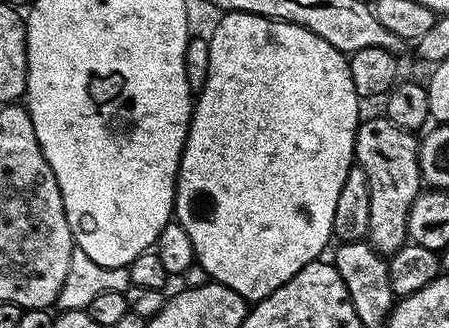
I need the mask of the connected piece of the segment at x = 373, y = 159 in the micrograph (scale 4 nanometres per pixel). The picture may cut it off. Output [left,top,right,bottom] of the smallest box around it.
[354,116,424,256]

